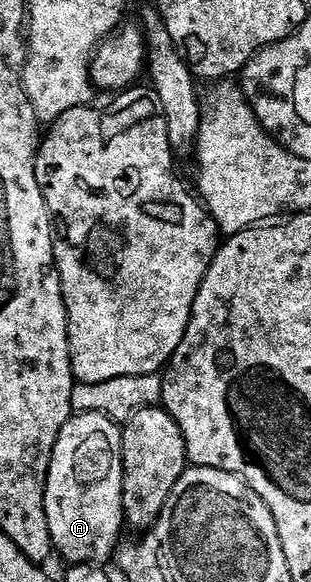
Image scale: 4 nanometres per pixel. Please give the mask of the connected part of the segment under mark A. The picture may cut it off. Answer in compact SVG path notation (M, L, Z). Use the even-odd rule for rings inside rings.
M84 411L82 413L71 413L70 419L62 425L56 436L56 444L50 453L50 463L46 469L46 499L44 500L46 519L48 520L48 532L50 533L50 545L55 555L63 558L63 563L73 564L76 562L88 562L91 564L105 563L105 558L115 553L119 545L118 533L124 530L124 519L122 517L122 431L119 423L109 418L100 411Z

